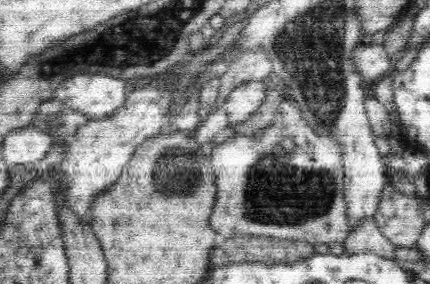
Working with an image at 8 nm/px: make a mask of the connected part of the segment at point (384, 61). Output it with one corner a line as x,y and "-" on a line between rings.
366,43
353,50
354,69
364,81
379,81
394,67
395,57
388,57
381,44

